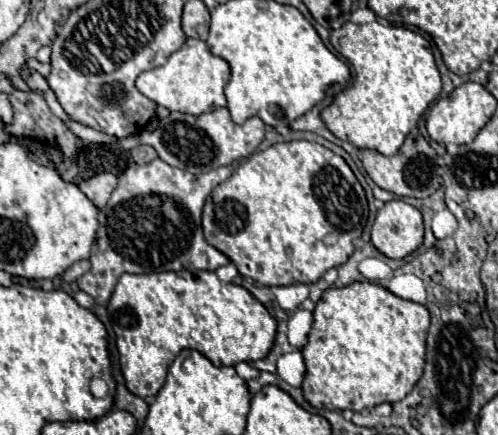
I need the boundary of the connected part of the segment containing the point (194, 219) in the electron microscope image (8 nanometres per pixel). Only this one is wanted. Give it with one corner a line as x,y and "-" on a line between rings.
154,159
152,163
146,165
136,165
132,163
118,181
118,187
114,189
108,205
100,211
98,215
98,237
96,245
90,255
92,269
82,275
76,285
80,291
88,293
94,297
98,305
108,303
118,279
122,273
158,273
158,271
192,271
192,269
208,269
214,271
222,265
228,265
228,257
222,255
218,249
208,245
204,241
204,251
202,251
202,225
200,225
200,215
202,215
202,205
210,191
226,181
230,177
230,171
226,167
212,169
208,173
200,173
198,177
182,171
178,167
172,167
164,163
162,159

